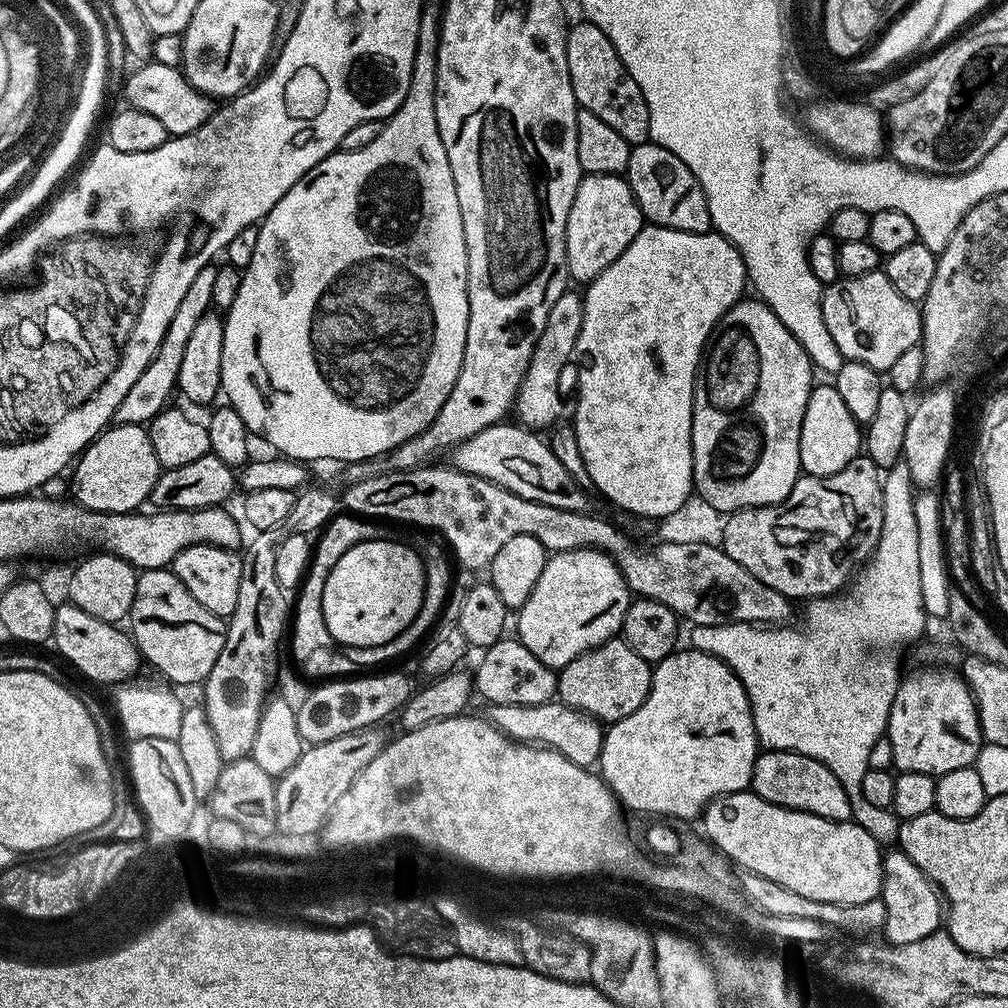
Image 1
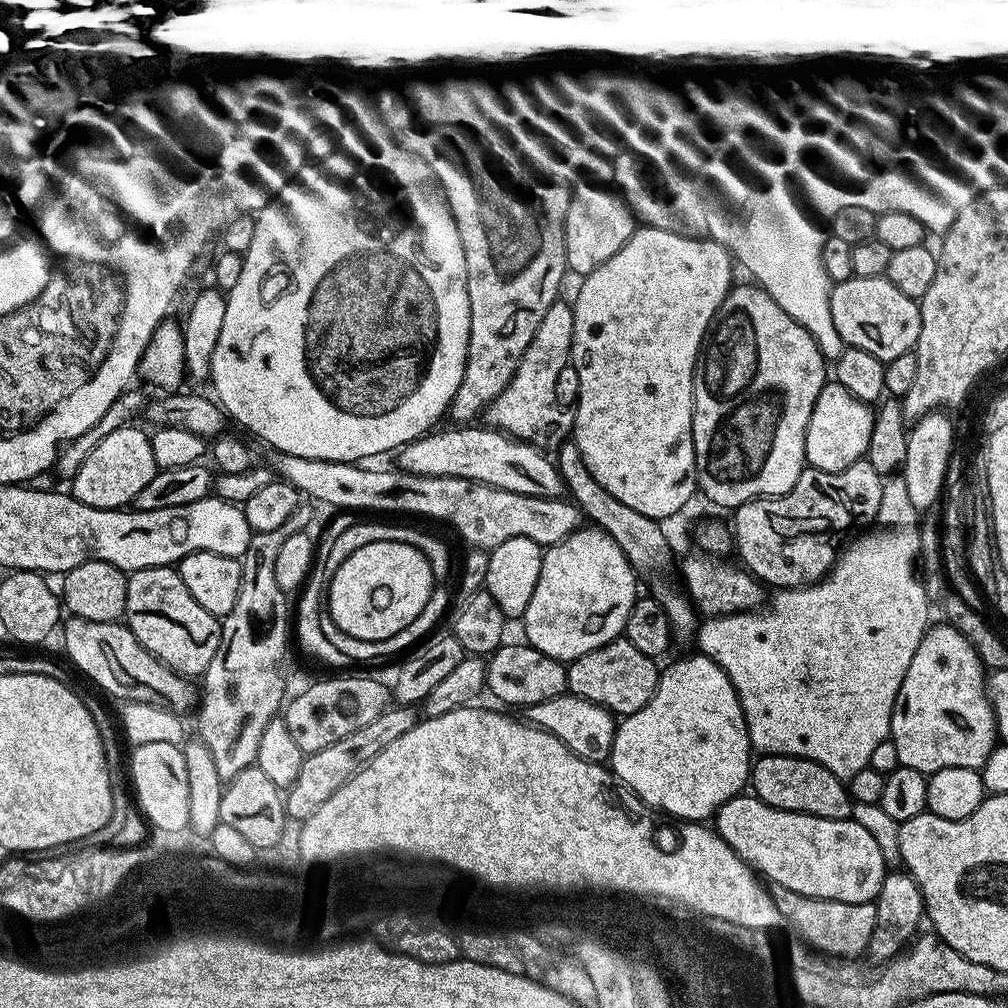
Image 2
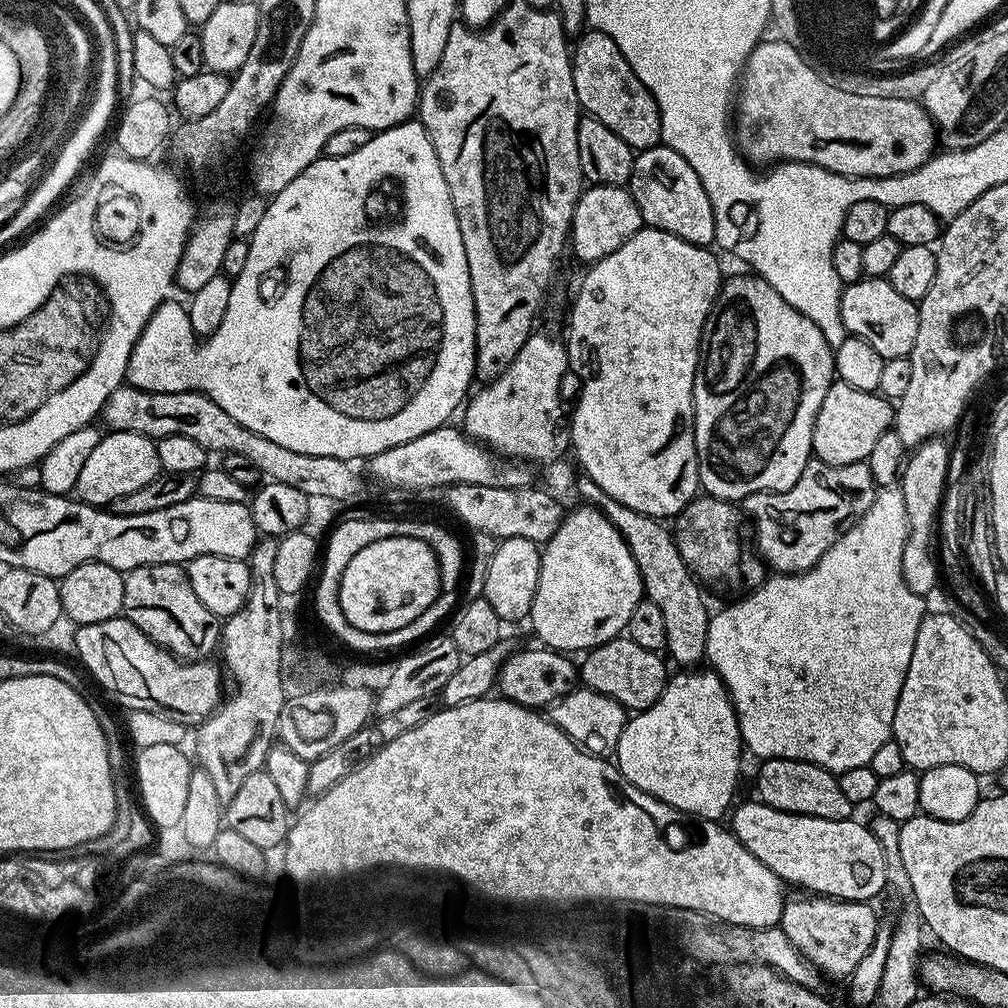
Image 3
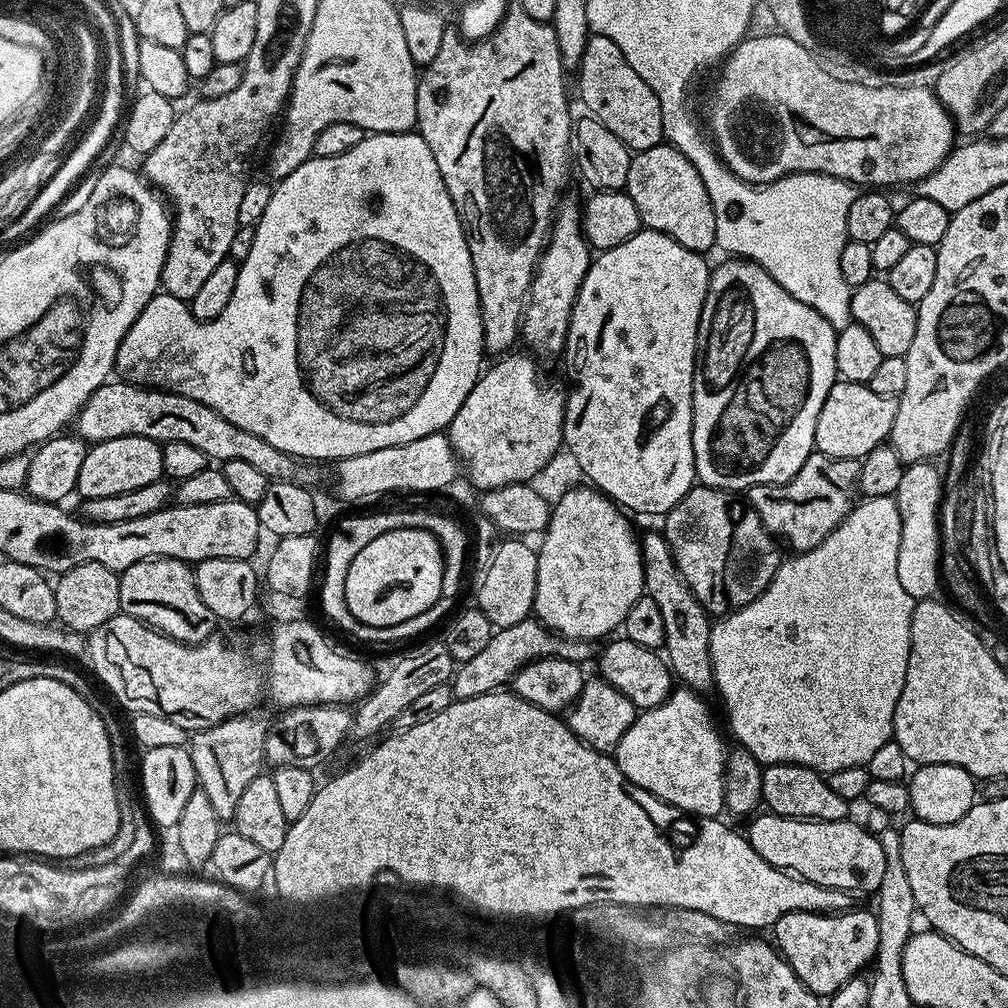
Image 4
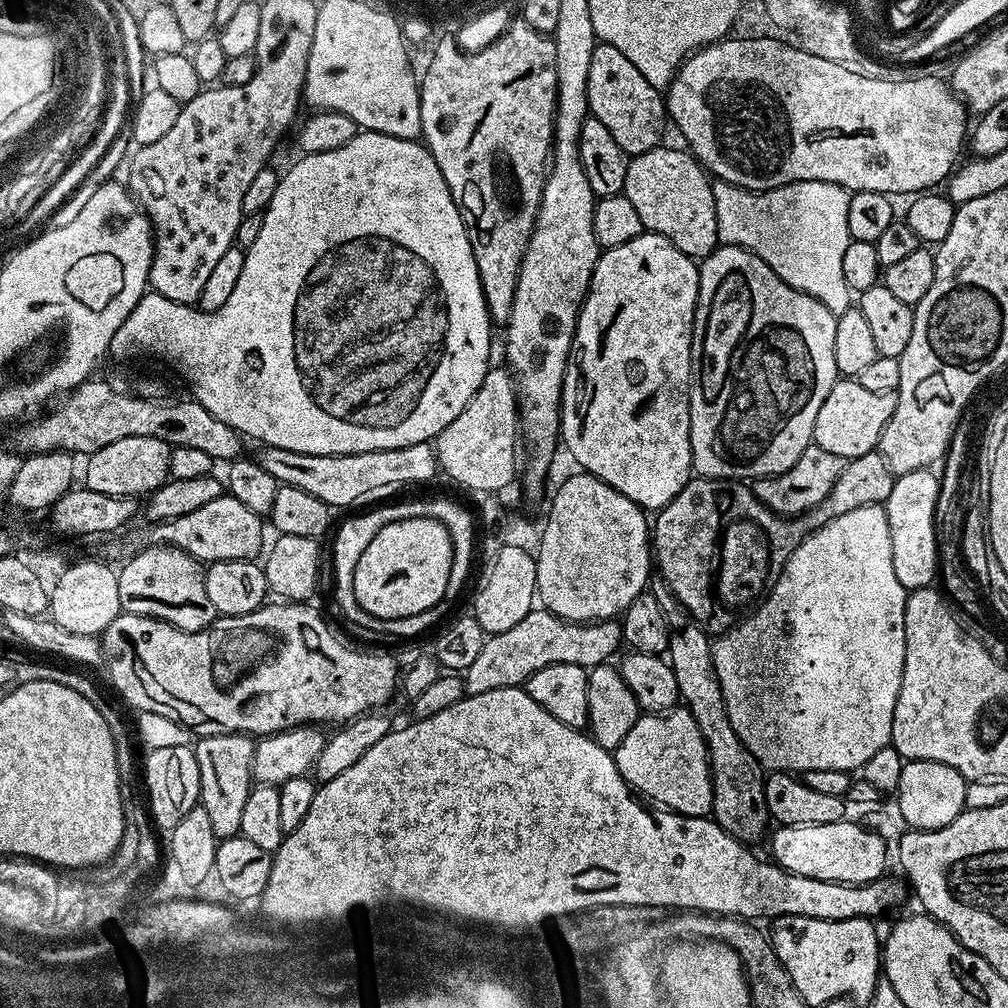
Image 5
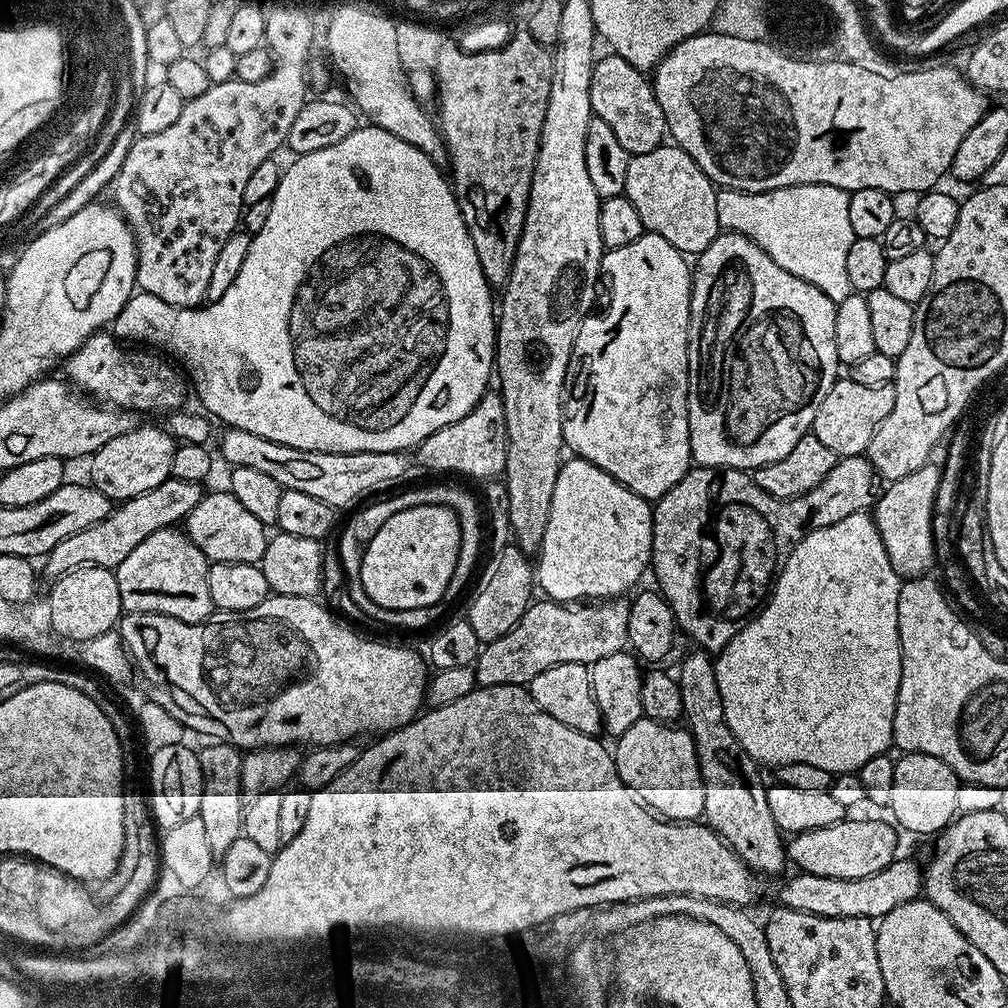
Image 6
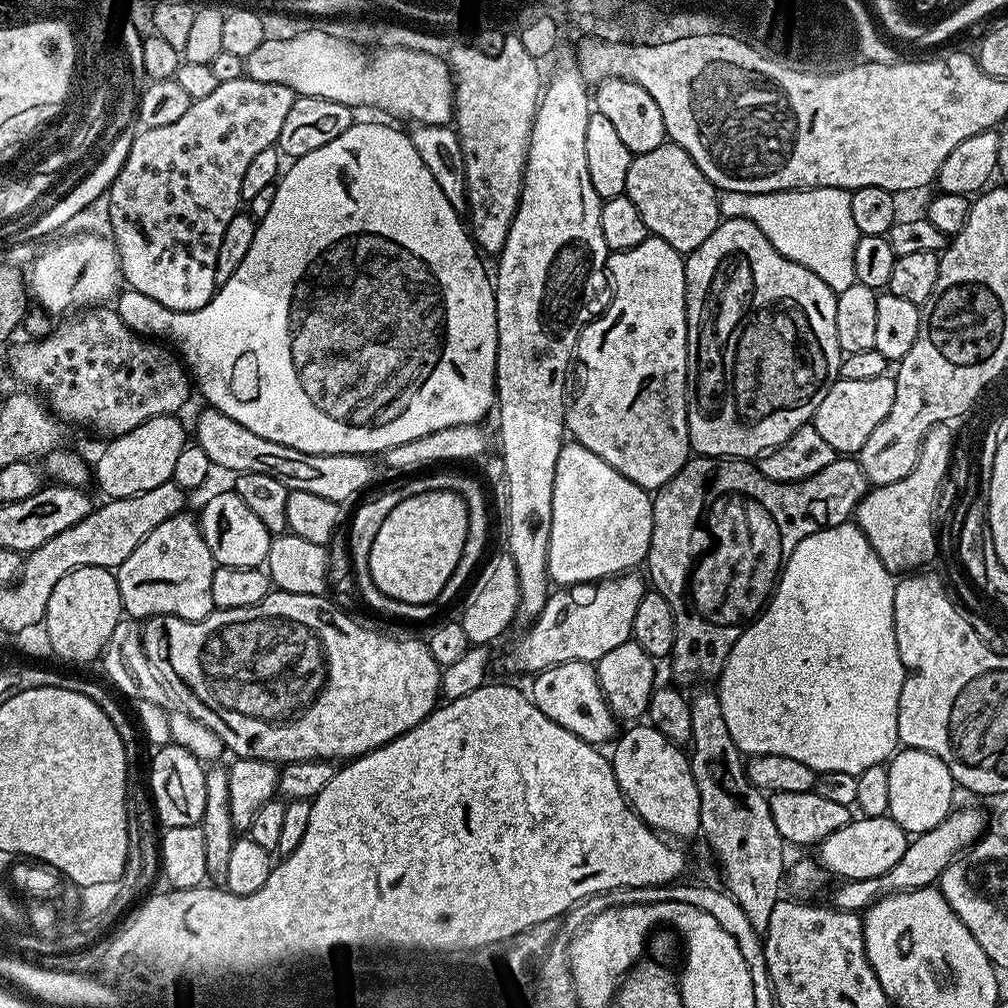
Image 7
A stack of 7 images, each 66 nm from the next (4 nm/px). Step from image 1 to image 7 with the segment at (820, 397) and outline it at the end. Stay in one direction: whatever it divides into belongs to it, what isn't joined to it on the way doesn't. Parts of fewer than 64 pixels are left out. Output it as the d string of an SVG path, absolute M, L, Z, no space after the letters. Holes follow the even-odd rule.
M885 374L878 378L861 378L858 382L839 379L830 386L826 398L822 398L822 406L818 406L814 423L822 439L830 442L830 446L838 454L856 454L862 446L866 446L866 438L890 414L890 406L894 406L895 379Z

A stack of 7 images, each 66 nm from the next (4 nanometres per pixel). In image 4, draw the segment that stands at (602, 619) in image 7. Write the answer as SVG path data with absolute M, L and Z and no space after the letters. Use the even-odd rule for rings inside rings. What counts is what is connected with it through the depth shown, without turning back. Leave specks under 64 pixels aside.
M529 618L518 622L509 628L501 628L493 631L490 643L479 652L475 658L463 661L455 669L450 681L452 695L455 699L465 700L466 698L478 698L478 694L495 692L511 685L512 679L518 674L518 670L525 668L527 664L532 664L535 660L574 660L585 662L593 659L594 648L587 640L565 640L562 636L557 636L552 629L541 624L535 618Z

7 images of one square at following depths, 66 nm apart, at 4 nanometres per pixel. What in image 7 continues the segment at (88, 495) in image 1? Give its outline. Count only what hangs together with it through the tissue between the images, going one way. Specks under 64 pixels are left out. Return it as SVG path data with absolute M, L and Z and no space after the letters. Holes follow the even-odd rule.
M179 415L159 416L134 426L121 436L113 436L107 441L104 453L94 460L94 484L105 492L105 497L121 500L127 496L141 496L154 486L172 479L174 465L178 454L182 454L184 445L189 443L190 436L184 433L184 424Z

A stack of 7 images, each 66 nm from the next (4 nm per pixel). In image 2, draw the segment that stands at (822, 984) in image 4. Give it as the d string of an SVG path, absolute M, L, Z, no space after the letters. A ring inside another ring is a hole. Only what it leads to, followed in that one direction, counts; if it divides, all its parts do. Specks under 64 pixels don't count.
M779 886L771 889L772 901L776 903L779 915L789 920L797 928L799 939L812 948L837 958L856 958L867 953L870 934L874 934L876 922L876 905L851 904L837 900L815 900L809 896L798 894L794 890L786 890Z

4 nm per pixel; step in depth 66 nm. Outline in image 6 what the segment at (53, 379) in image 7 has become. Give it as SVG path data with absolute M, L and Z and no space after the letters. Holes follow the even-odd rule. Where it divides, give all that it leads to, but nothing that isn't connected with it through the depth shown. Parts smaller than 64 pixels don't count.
M111 331L96 332L86 338L86 342L77 352L73 352L63 361L63 375L91 399L105 406L122 408L125 412L167 414L183 409L184 399L190 396L185 373L175 363L169 362L155 351L131 352L128 348L131 347L117 340Z

